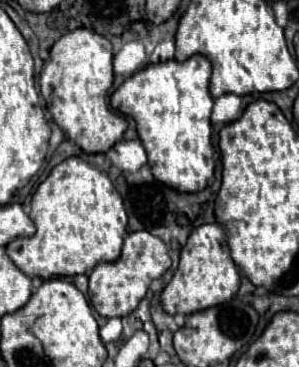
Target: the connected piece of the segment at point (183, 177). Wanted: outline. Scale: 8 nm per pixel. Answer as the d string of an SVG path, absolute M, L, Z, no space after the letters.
M192 55L182 63L172 59L136 71L110 95L110 105L136 121L152 175L176 191L202 191L214 173L210 125L214 100L208 91L210 71L210 61L204 55Z

